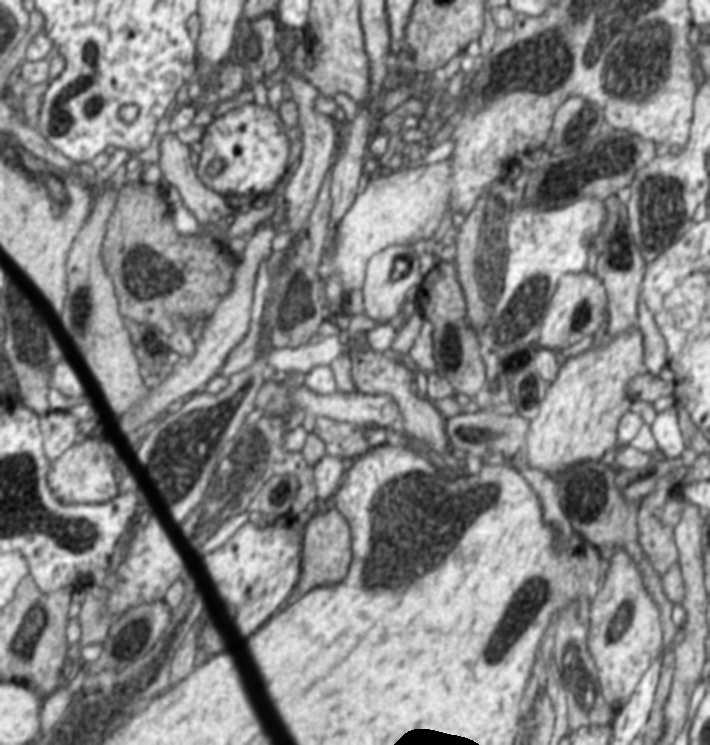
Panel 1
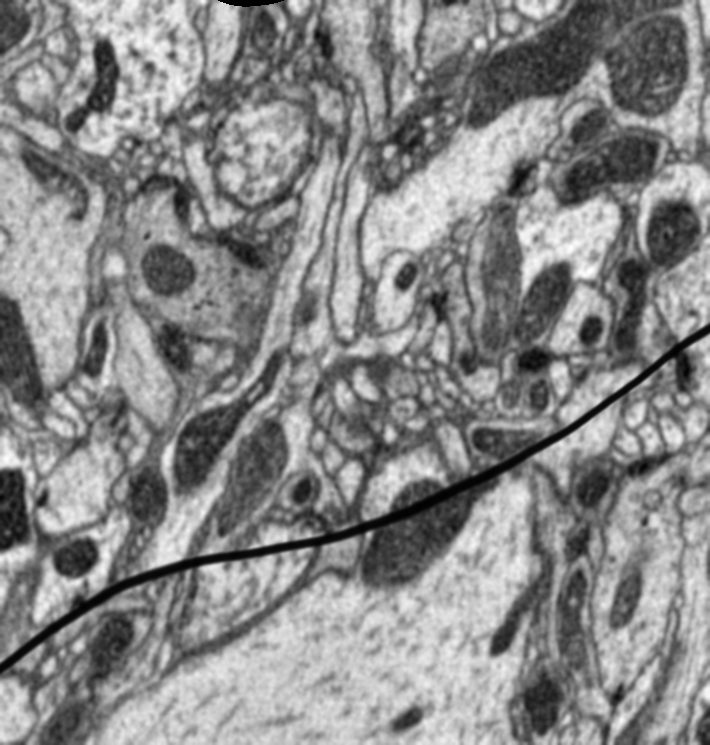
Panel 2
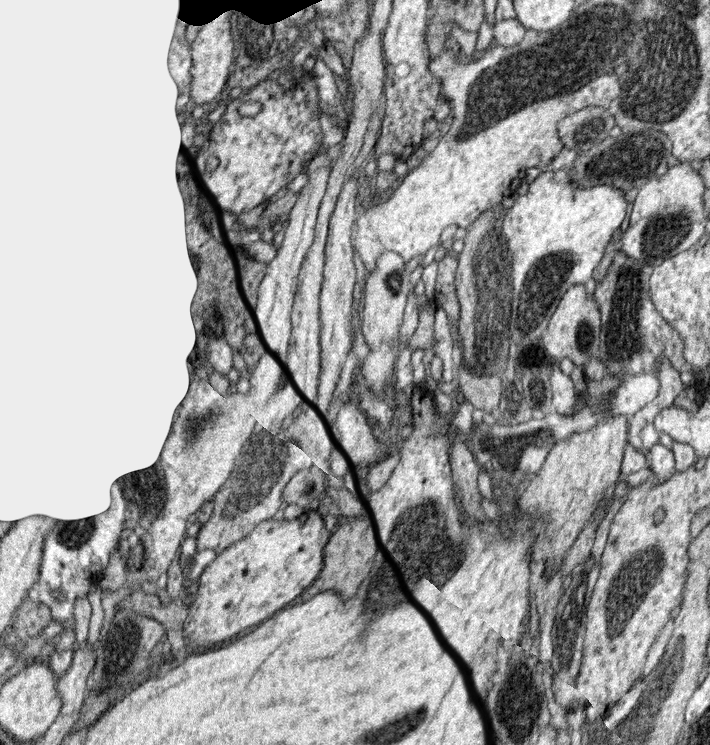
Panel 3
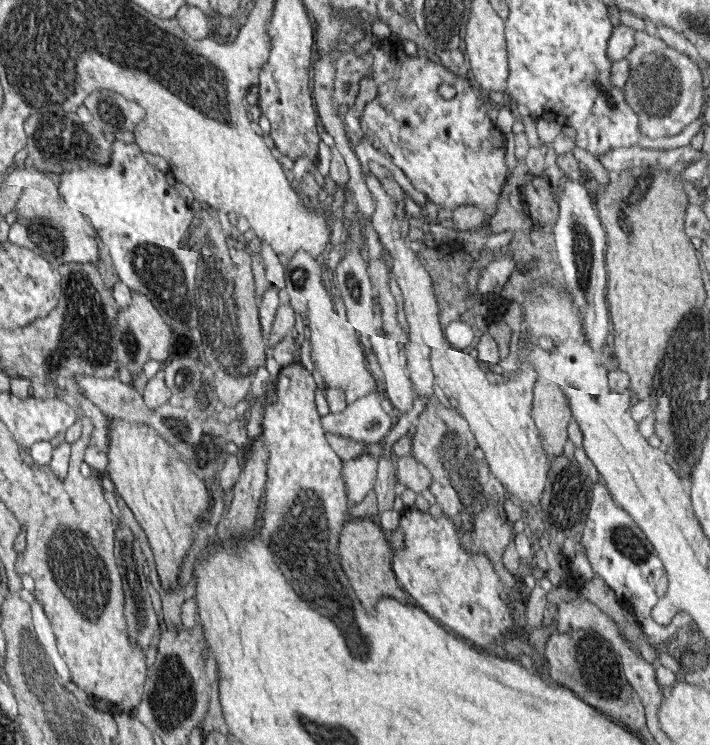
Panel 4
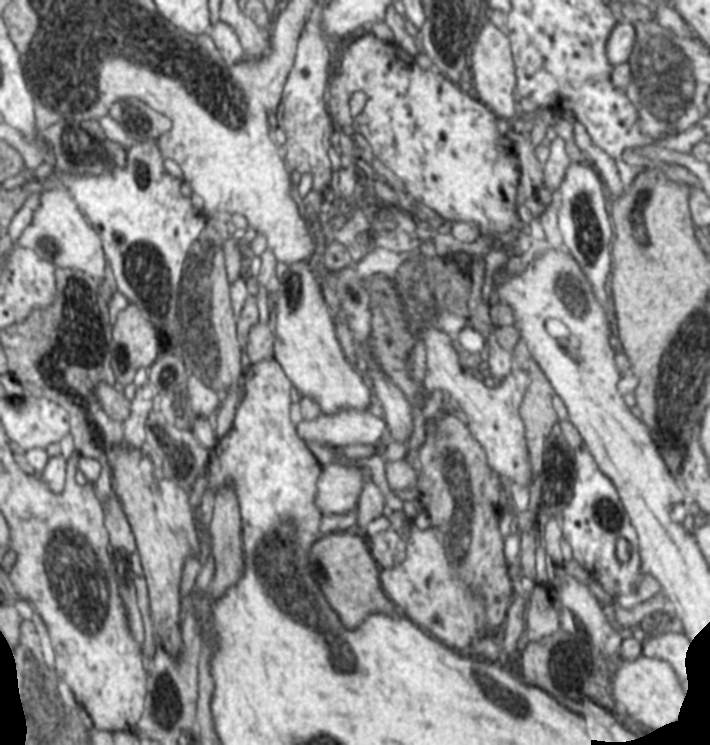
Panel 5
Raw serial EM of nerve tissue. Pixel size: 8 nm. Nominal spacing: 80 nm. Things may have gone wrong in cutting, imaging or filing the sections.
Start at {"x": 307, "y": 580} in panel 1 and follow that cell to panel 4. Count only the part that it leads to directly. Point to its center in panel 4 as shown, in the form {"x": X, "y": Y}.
{"x": 366, "y": 556}

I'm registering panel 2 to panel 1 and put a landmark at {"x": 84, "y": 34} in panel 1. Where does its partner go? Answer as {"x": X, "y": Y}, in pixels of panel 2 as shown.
{"x": 93, "y": 31}

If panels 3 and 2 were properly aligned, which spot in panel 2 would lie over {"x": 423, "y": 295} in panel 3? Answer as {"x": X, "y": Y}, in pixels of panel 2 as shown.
{"x": 433, "y": 293}

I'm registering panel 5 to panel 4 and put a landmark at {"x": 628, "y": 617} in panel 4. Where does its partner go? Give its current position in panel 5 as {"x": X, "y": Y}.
{"x": 604, "y": 591}

